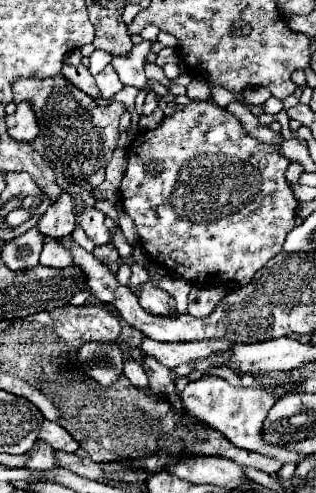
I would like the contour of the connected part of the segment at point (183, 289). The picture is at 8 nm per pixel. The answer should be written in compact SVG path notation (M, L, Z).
M169 275L162 277L158 281L152 281L153 285L169 293L176 303L176 312L187 314L188 295L193 286L192 282L184 278L171 277Z

